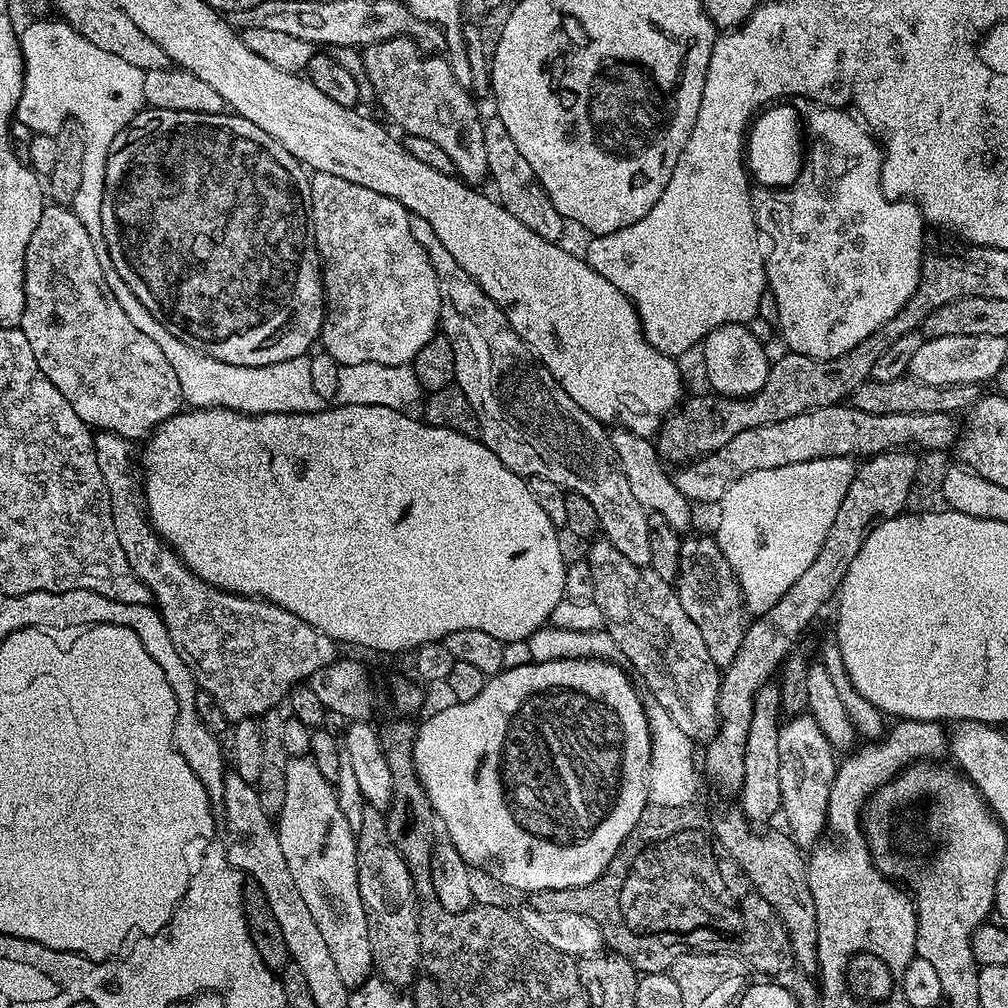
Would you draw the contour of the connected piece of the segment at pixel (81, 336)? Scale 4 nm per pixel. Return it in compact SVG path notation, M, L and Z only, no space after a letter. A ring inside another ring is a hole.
M49 203L42 210L42 218L38 218L34 234L30 234L24 255L24 294L20 329L26 334L26 342L30 342L30 350L34 350L38 370L62 390L84 424L131 440L142 440L181 411L184 395L174 366L170 366L161 348L126 318L126 310L122 310L118 298L110 294L102 266L98 266L98 254L94 254L94 242L90 242L86 226L78 222L71 207Z

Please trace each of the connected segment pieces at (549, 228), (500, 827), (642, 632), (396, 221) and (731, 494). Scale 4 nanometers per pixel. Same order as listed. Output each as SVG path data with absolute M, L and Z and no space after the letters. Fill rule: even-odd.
M495 114L489 116L490 118L487 117L484 120L486 162L488 163L490 184L496 187L495 195L500 204L506 210L510 210L510 214L514 214L514 218L518 218L518 222L530 226L530 230L534 230L534 234L547 240L559 241L560 235L563 234L564 227L566 227L564 216L558 214L558 210L554 210L554 202L550 202L546 190L542 190L534 170L530 170L530 162L526 162L526 157L519 152L514 138L510 138L500 117Z
M566 658L558 662L523 662L524 664L516 664L505 667L503 672L499 672L497 676L490 676L485 679L482 694L478 694L478 698L470 698L470 702L458 704L449 703L449 708L444 708L441 712L436 712L423 725L422 723L416 729L416 741L414 742L414 766L418 778L424 787L424 793L430 798L432 809L436 811L436 819L448 831L447 839L458 850L458 854L462 854L462 858L467 862L468 867L473 870L485 872L488 876L493 876L500 884L505 884L508 888L517 888L520 892L531 894L533 892L541 892L542 890L554 890L555 888L573 888L574 886L586 886L590 882L594 882L604 873L606 866L610 866L610 862L614 858L616 851L622 846L622 842L630 834L630 830L634 830L634 826L638 822L638 818L642 818L642 810L648 807L650 801L648 798L648 767L650 766L650 750L652 749L652 739L650 738L650 730L648 729L648 713L646 711L645 701L640 701L640 696L636 693L636 688L632 685L633 677L623 672L619 668L619 663L610 660L587 660L586 658Z
M596 538L587 545L586 559L590 566L590 574L594 574L594 598L604 619L604 628L614 638L617 653L625 656L636 667L635 675L644 679L651 699L674 718L674 726L686 734L693 742L707 742L714 738L718 718L718 690L720 689L721 669L716 667L714 658L710 658L710 650L706 650L706 642L702 639L702 630L694 626L690 614L682 610L682 602L678 602L675 587L657 572L645 570L641 565L630 562L628 558L618 554L610 541Z
M317 172L311 177L308 185L308 193L312 199L310 223L312 234L316 238L316 251L322 265L322 279L324 282L324 325L320 328L319 343L323 351L328 352L341 366L346 364L361 364L362 362L374 362L382 366L398 366L399 364L411 364L423 347L432 337L437 335L440 328L440 287L438 278L434 274L434 266L430 266L430 258L422 246L418 246L418 238L410 234L410 213L394 198L386 198L386 194L377 194L375 190L366 190L366 186L358 186L354 182L346 182L346 178L338 178L334 174Z
M827 456L770 470L754 470L738 478L738 482L726 490L718 505L720 521L716 524L714 539L736 575L744 607L753 617L758 618L770 610L770 606L774 606L774 602L798 582L806 566L814 562L818 550L822 550L822 542L826 542L826 533L838 515L838 506L842 506L842 498L846 498L846 490L856 470L857 465L847 456Z

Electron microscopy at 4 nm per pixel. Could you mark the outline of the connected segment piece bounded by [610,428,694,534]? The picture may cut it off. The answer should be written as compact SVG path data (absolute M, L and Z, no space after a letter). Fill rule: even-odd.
M616 428L611 433L610 439L618 462L622 466L622 474L626 474L626 482L630 482L630 491L634 493L634 498L638 498L644 511L649 514L662 514L662 518L670 522L675 532L687 533L689 531L687 528L692 524L693 505L678 490L675 479L670 472L667 472L669 469L657 455L653 441L649 437L639 436L625 428Z

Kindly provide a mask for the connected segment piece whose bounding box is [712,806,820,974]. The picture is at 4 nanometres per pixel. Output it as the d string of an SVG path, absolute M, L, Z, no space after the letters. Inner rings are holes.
M736 806L728 808L725 812L720 812L717 816L714 816L712 830L716 833L716 841L719 842L721 848L735 860L736 865L746 874L748 881L758 890L758 894L762 894L762 898L766 898L766 902L770 902L770 906L778 914L778 918L786 930L786 934L790 938L792 958L798 965L798 968L800 964L800 968L804 972L812 972L812 974L819 973L818 930L816 929L816 915L814 914L814 898L810 894L810 886L808 885L806 856L800 845L792 839L791 835L785 834L783 831L781 831L782 833L764 832L759 836L756 833L759 831L753 830L750 827L743 811Z

